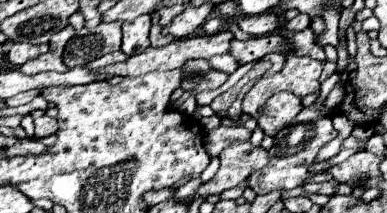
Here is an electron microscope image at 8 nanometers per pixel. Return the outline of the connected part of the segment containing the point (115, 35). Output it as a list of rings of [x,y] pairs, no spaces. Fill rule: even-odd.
[[[100,22],[96,34],[86,34],[86,36],[74,36],[68,40],[64,48],[64,64],[68,68],[88,64],[108,52],[120,50],[120,40],[122,40],[122,22]]]

